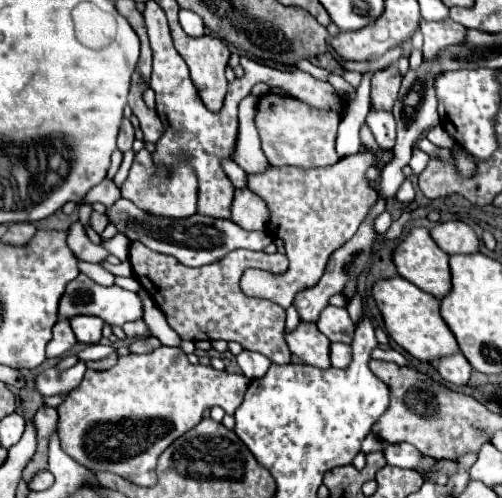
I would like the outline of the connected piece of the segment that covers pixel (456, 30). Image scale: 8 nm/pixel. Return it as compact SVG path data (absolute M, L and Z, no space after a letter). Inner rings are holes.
M450 17L442 21L422 21L420 31L424 35L424 63L434 63L440 51L466 43L468 35L468 29L460 23L454 23Z

